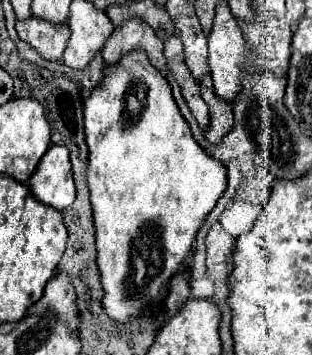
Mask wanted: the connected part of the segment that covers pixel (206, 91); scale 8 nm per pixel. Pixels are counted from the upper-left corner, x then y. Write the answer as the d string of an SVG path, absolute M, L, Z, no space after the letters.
M205 74L203 80L199 80L199 86L203 100L209 104L209 114L211 114L211 126L205 136L211 144L219 144L223 136L233 128L233 106L215 94L213 80L209 74Z

